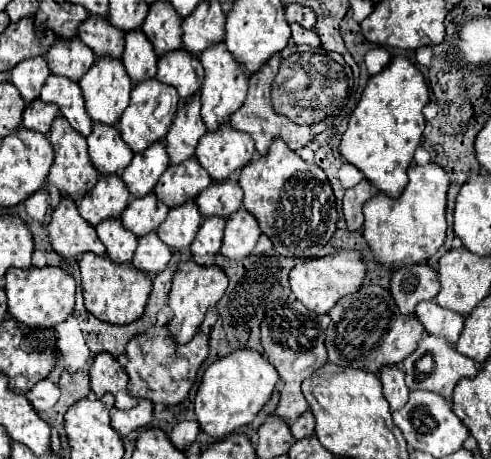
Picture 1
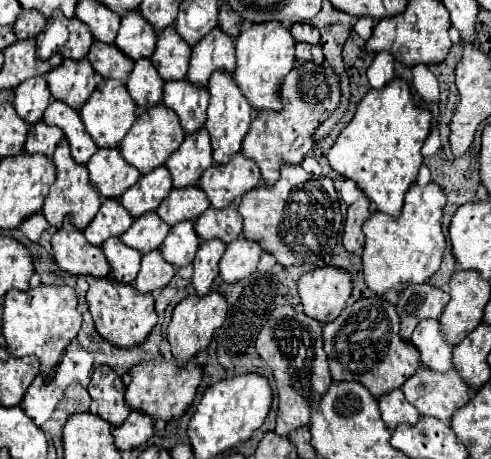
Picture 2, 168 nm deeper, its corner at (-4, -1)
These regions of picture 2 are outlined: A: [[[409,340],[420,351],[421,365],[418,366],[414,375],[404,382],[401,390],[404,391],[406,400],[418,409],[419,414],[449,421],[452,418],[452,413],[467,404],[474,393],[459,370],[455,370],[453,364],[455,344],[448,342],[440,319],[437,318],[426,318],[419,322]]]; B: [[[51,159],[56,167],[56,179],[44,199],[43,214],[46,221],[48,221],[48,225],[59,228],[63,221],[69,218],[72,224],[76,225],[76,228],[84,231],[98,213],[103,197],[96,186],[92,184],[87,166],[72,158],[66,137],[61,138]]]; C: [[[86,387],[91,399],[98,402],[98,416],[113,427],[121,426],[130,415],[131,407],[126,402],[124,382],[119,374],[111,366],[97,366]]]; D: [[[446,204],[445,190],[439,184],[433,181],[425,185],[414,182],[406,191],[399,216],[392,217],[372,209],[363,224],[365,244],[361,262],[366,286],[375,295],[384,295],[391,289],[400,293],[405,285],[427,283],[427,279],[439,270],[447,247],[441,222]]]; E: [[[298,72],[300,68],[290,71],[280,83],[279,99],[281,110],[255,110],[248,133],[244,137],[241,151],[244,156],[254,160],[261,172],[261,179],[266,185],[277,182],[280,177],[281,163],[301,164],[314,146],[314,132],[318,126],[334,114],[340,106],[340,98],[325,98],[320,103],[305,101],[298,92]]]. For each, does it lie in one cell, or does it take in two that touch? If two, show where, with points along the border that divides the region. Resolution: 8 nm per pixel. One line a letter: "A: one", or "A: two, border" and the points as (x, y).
A: two, border (421, 365), (427, 365), (439, 371), (453, 367)
B: one
C: one
D: one
E: one

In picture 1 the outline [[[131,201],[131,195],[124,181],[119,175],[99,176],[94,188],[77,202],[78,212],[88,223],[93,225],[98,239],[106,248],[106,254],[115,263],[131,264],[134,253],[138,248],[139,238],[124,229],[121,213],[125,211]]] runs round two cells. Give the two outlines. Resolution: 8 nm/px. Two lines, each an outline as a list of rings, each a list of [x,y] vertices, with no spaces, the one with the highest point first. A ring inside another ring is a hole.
[[[119,175],[99,176],[94,188],[77,202],[78,212],[94,228],[101,221],[121,218],[131,201],[131,195]]]
[[[121,218],[101,221],[100,225],[95,227],[95,231],[111,261],[131,264],[139,238],[124,229]]]

